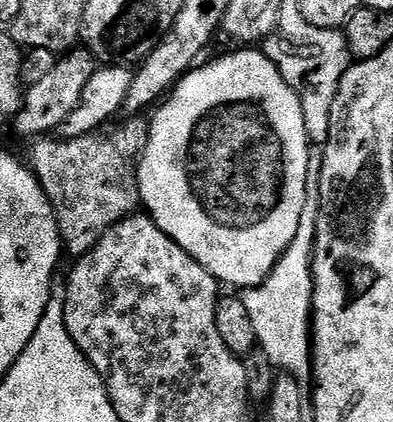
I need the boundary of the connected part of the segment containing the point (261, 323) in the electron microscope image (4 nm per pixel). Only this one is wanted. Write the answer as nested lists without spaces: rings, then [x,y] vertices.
[[[312,161],[308,169],[306,184],[306,208],[302,212],[302,220],[298,224],[298,236],[286,248],[286,252],[278,260],[278,264],[270,272],[270,276],[261,286],[245,289],[244,310],[248,313],[247,325],[254,328],[259,349],[277,366],[277,371],[292,374],[301,384],[313,381],[314,367],[312,364],[312,253],[316,247],[316,225],[320,219],[320,164]]]

